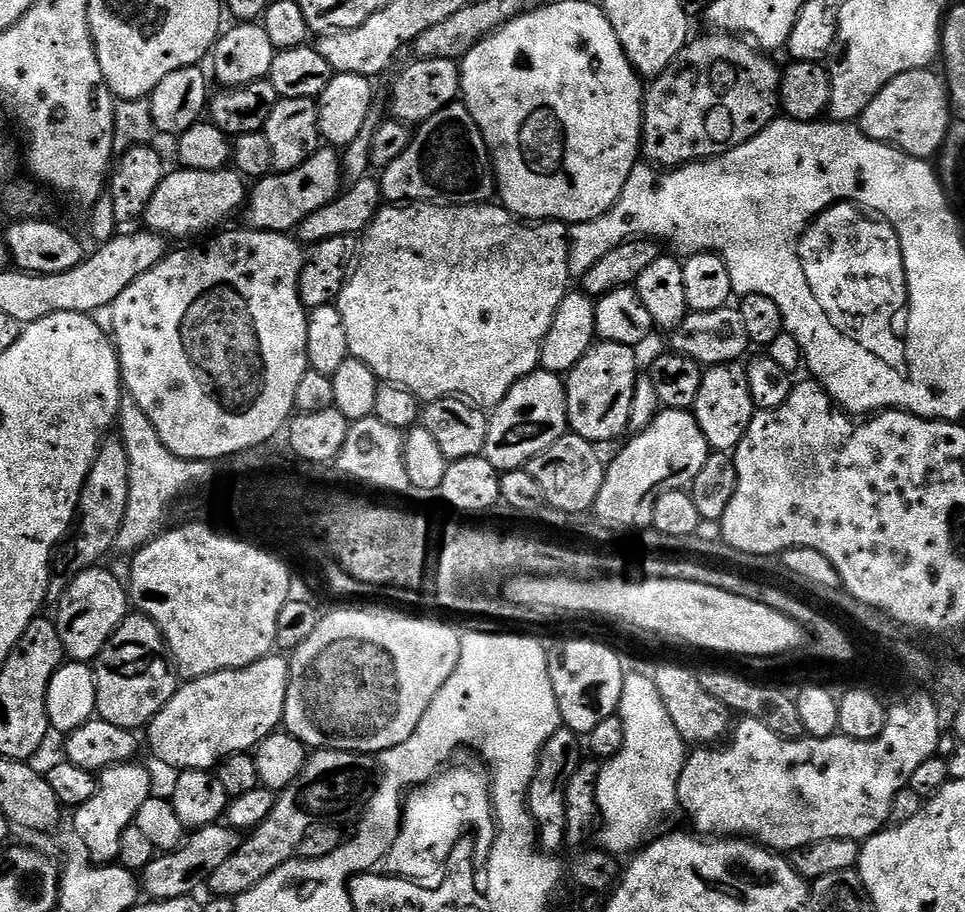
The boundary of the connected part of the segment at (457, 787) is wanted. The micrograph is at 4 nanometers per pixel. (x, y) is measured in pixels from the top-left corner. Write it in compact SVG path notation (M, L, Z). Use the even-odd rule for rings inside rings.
M452 768L441 771L439 776L413 787L404 801L404 815L400 821L400 833L394 842L392 856L389 856L388 865L394 872L401 872L407 876L424 876L433 872L440 865L448 849L456 837L464 833L476 833L478 846L484 850L496 840L496 817L492 807L492 790L490 780L476 768Z

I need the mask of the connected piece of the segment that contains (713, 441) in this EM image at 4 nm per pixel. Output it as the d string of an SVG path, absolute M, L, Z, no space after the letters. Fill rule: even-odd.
M743 363L713 364L704 373L702 390L698 390L694 415L706 434L712 452L735 453L758 409L750 394L748 369Z

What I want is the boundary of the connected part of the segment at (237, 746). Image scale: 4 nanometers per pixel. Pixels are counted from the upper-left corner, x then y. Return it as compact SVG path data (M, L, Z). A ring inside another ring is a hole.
M280 654L263 656L245 668L189 679L177 687L170 702L166 702L166 706L162 706L162 710L158 710L156 717L146 725L148 748L166 767L190 772L212 770L228 756L251 753L257 744L283 725L287 685L288 660Z

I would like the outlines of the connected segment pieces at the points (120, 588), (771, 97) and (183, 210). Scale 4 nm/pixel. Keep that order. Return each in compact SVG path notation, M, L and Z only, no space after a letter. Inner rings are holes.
M104 566L88 568L70 582L55 612L56 629L62 638L65 657L72 662L92 662L122 621L130 615L128 590L121 577L119 580Z
M707 34L701 40L693 39L678 54L678 58L674 58L674 62L665 72L655 77L647 85L644 94L644 125L642 126L642 134L640 135L640 143L642 145L642 156L647 163L653 166L663 166L665 169L671 170L680 167L681 164L694 164L697 160L711 160L714 156L721 156L730 150L734 150L738 146L742 146L742 142L746 142L755 136L777 119L778 109L780 108L780 77L781 69L776 69L776 64L771 55L765 54L761 49L753 46L747 39L731 34Z
M206 170L169 171L164 181L154 190L154 198L150 198L150 206L146 206L142 220L147 231L157 232L159 236L184 242L187 236L200 236L219 229L223 220L228 220L236 211L243 209L250 188L245 177L235 170L207 172ZM211 228L216 228L212 229ZM209 231L209 232L208 232ZM203 232L208 232L204 233Z

